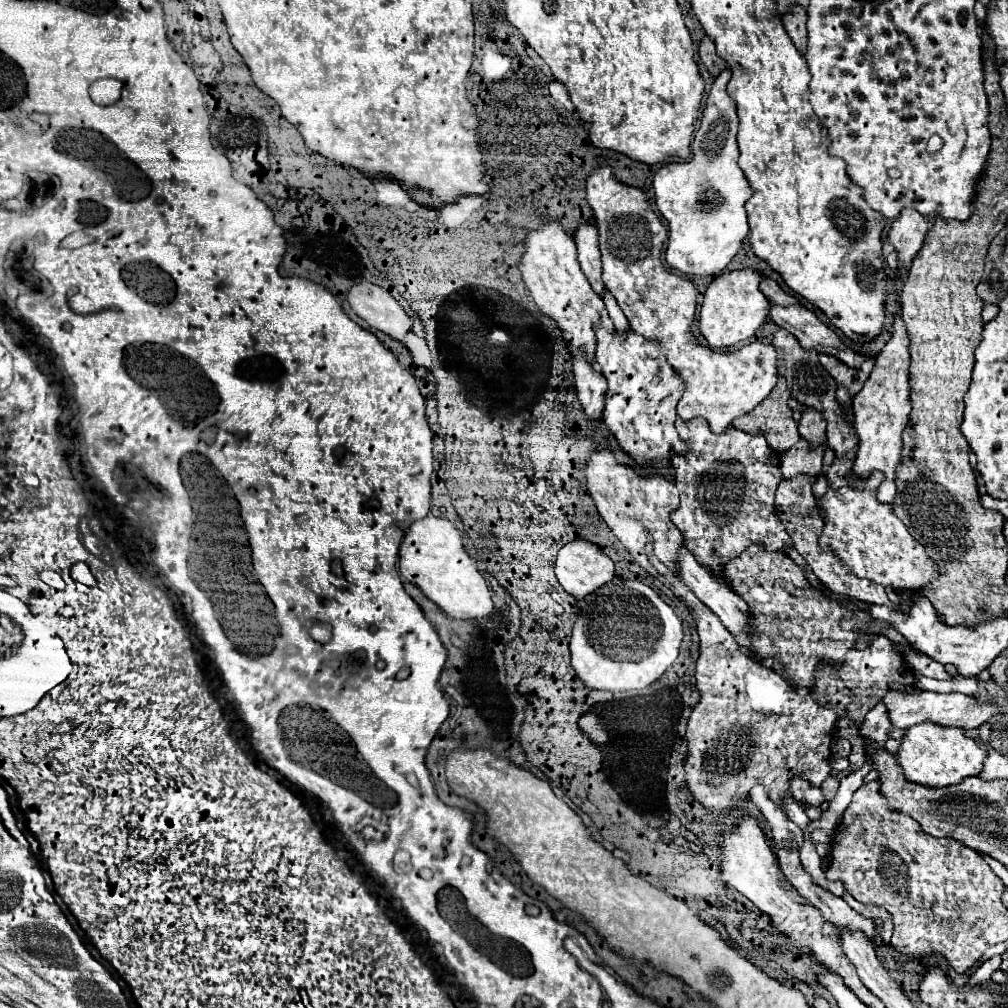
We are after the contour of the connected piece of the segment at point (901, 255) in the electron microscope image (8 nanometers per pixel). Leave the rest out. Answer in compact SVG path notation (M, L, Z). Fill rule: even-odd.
M906 208L902 210L902 218L898 218L890 232L888 232L888 242L896 248L898 260L904 266L910 266L912 258L918 254L922 248L922 242L926 238L930 224L922 214L916 214L914 210Z

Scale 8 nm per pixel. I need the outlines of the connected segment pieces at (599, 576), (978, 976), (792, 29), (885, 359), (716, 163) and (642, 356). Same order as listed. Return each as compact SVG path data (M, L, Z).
M578 538L562 546L556 558L556 578L576 600L614 578L614 562L590 540Z
M994 956L994 958L990 958L990 960L986 960L970 978L968 978L968 984L972 984L972 986L980 986L980 984L986 984L988 980L990 980L990 976L1000 968L1000 962L1002 962L1002 958L1000 956Z
M798 8L796 14L788 14L784 18L784 28L788 32L788 36L794 40L794 46L796 50L804 56L806 52L806 14L802 8Z
M900 314L894 316L894 332L888 344L882 348L882 352L876 356L876 366L866 380L864 388L854 396L852 408L854 408L854 430L858 436L858 452L856 462L852 466L854 474L862 480L866 480L874 470L880 470L884 474L882 484L878 486L878 502L892 504L896 494L894 484L894 472L900 464L900 452L902 452L902 430L906 428L908 414L910 414L910 386L908 386L908 366L910 366L910 352L908 352L908 336L906 326L900 318Z
M726 68L712 84L700 128L694 134L692 158L662 166L652 182L656 208L668 224L666 262L682 274L720 276L750 230L744 206L754 192L738 166L738 116L726 90L728 80L730 72Z
M628 330L626 338L614 332L606 340L600 338L596 362L608 382L604 424L614 434L620 448L630 454L638 466L664 466L672 454L686 454L688 446L678 438L674 428L676 404L684 394L682 380L670 370L658 342L646 340L632 330Z

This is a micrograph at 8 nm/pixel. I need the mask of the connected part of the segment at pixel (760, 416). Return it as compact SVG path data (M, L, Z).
M778 378L770 396L750 414L736 418L734 426L748 434L762 434L774 452L786 452L800 440L792 410L788 408L790 390L784 378Z

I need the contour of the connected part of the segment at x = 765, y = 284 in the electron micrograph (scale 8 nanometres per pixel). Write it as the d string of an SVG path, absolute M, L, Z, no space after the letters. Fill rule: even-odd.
M764 278L760 280L760 292L772 302L772 304L780 304L780 306L788 306L788 304L798 304L798 300L790 294L786 294L774 280Z

